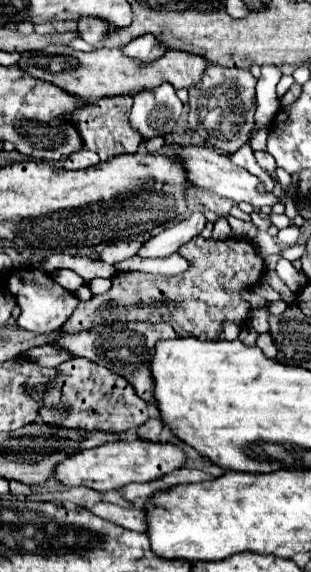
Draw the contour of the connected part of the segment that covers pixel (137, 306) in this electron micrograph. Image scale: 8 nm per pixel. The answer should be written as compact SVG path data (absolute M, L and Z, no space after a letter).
M194 237L180 249L190 263L182 275L146 275L146 273L116 273L112 277L112 289L94 295L90 301L78 303L72 317L58 333L82 333L94 325L114 321L166 321L174 327L178 337L204 337L206 341L222 339L222 323L234 321L246 323L250 303L240 297L240 289L256 285L260 273L264 273L264 261L252 241L230 237L226 241L214 241Z

